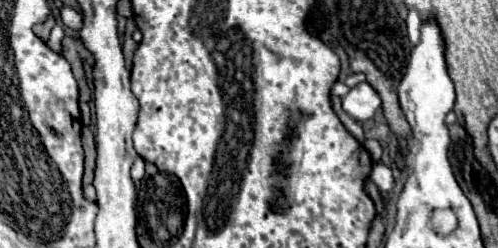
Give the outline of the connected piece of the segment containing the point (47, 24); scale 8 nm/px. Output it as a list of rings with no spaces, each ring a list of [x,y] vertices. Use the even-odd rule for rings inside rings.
[[[50,16],[44,23],[36,24],[33,28],[33,31],[44,42],[47,42],[51,29],[54,27],[55,23],[55,18]]]

